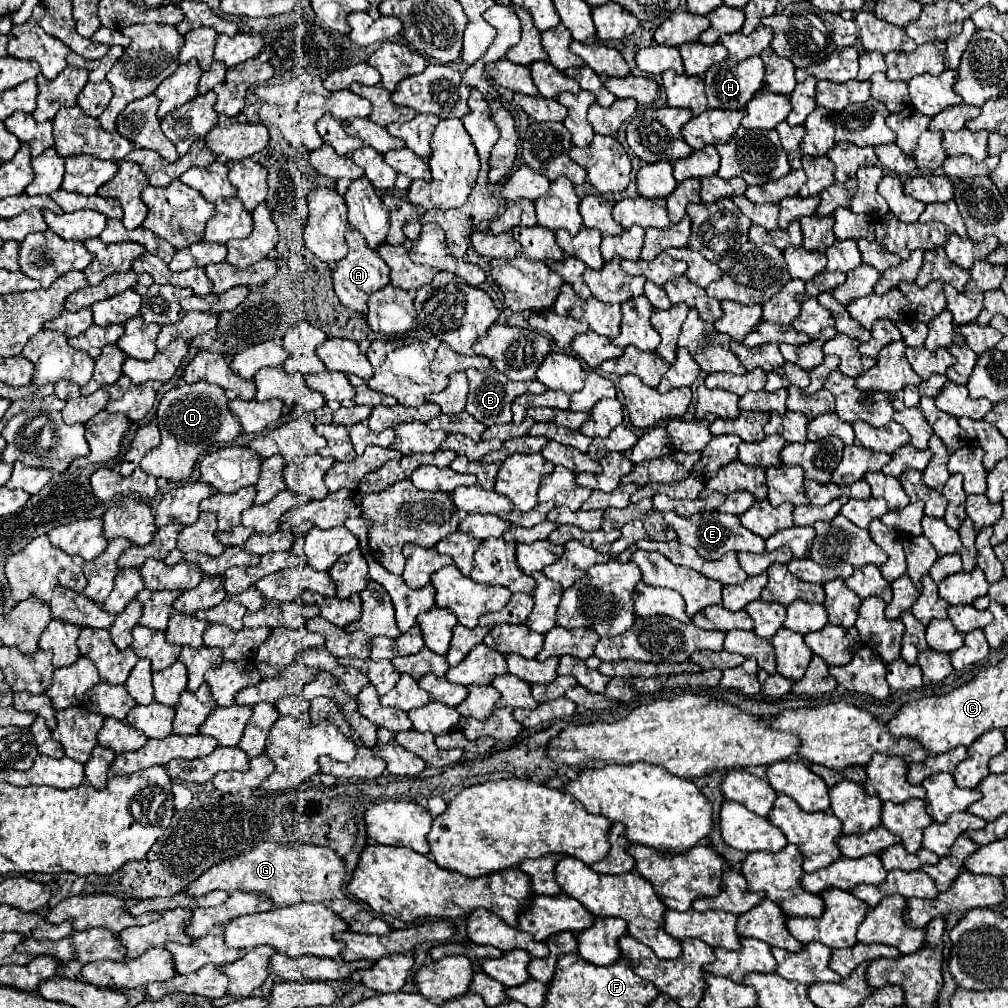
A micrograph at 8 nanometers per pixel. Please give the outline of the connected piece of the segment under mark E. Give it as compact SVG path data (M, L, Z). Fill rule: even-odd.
M707 511L691 517L679 517L677 513L665 513L665 521L675 529L679 535L679 541L697 549L703 559L721 559L727 551L751 551L761 553L765 551L765 539L751 533L739 523L739 517L735 515L723 515L719 511Z

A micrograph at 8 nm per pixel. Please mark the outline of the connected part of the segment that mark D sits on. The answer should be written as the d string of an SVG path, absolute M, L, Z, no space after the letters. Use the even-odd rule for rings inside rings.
M205 381L167 391L157 407L157 423L161 445L141 459L141 469L153 477L165 477L169 481L189 479L199 455L231 443L241 433L239 419L227 409L225 391Z

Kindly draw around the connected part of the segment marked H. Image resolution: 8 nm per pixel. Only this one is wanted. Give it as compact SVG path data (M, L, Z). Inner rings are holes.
M761 57L745 59L743 63L715 63L705 71L705 91L713 109L745 109L753 95L763 85Z

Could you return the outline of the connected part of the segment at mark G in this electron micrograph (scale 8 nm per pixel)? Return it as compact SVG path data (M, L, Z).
M261 843L251 853L237 857L235 861L223 861L213 867L209 867L199 879L189 883L187 895L201 897L209 891L253 891L267 895L275 907L291 907L301 901L305 903L323 903L329 907L337 917L341 917L349 931L357 933L375 933L375 935L389 935L389 925L373 917L371 913L363 911L363 905L355 899L351 899L343 891L345 881L345 867L343 861L337 857L335 851L329 847L317 847L317 845L303 845L303 843Z

